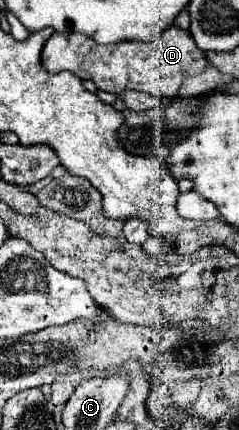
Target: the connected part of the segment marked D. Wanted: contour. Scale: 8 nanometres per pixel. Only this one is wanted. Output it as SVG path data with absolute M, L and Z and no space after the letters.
M170 26L162 30L152 42L118 42L118 44L96 44L86 34L58 34L44 44L42 50L42 66L50 74L58 74L62 70L72 72L80 80L92 80L98 90L112 92L122 96L128 90L148 92L154 96L176 98L182 82L202 70L208 68L206 56L196 48L194 40L186 30L178 26Z

